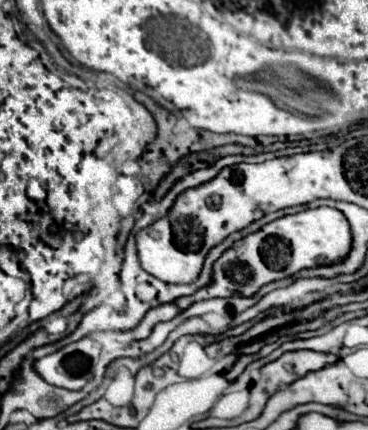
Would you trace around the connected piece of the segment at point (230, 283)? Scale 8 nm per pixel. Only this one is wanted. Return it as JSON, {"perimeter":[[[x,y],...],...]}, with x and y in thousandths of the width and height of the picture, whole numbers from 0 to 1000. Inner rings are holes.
{"perimeter":[[[851,484],[753,507],[704,540],[649,558],[579,619],[579,656],[541,674],[541,698],[688,688],[709,665],[796,642],[813,628],[932,609],[954,586],[954,526],[916,484]]]}

